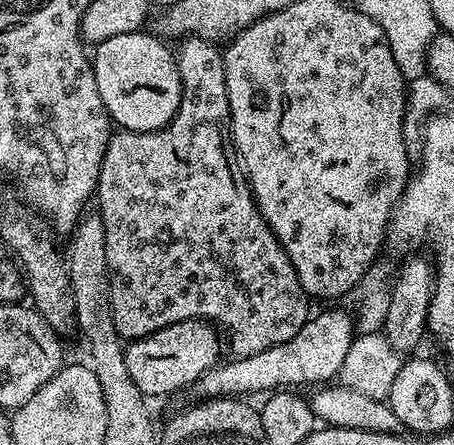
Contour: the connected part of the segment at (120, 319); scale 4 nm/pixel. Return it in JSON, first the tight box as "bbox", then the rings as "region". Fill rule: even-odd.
{"bbox":[96,37,308,358],"region":[[[186,37],[179,43],[182,44],[176,47],[176,58],[182,82],[182,96],[176,113],[170,118],[169,123],[165,127],[161,127],[159,131],[122,129],[111,134],[110,144],[107,145],[102,158],[96,192],[96,203],[98,199],[96,211],[102,217],[102,225],[106,234],[104,245],[106,246],[106,273],[110,276],[110,312],[119,336],[126,341],[143,339],[145,335],[151,335],[168,325],[179,323],[185,319],[203,321],[218,319],[219,328],[230,327],[231,352],[229,354],[237,358],[246,358],[276,346],[278,343],[289,341],[296,333],[299,333],[308,318],[308,312],[306,312],[308,296],[302,286],[298,284],[298,274],[294,271],[294,266],[287,257],[286,250],[272,233],[272,229],[266,224],[262,214],[259,213],[258,204],[255,203],[254,197],[250,193],[250,184],[246,181],[246,174],[243,173],[242,165],[238,162],[238,153],[234,150],[234,141],[230,133],[230,106],[226,92],[223,52],[219,48],[217,51],[214,48],[217,46],[208,39]]]}

